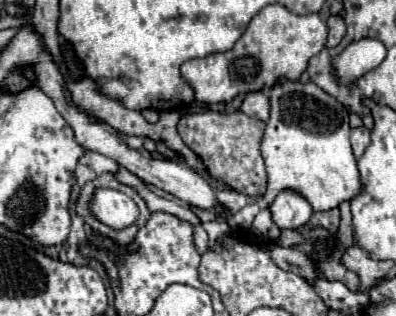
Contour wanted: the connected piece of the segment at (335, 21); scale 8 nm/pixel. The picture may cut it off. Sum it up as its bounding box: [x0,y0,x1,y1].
[327,16,345,48]

